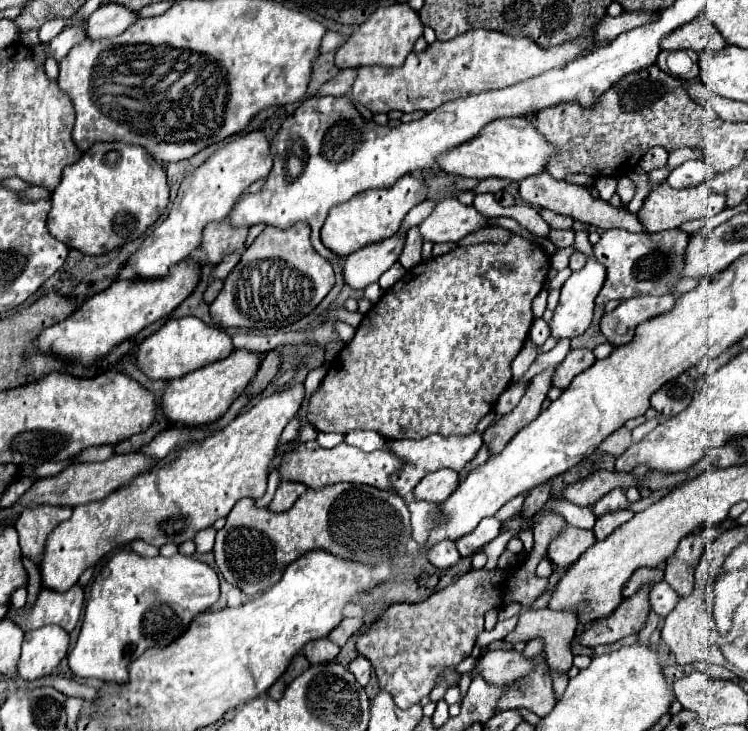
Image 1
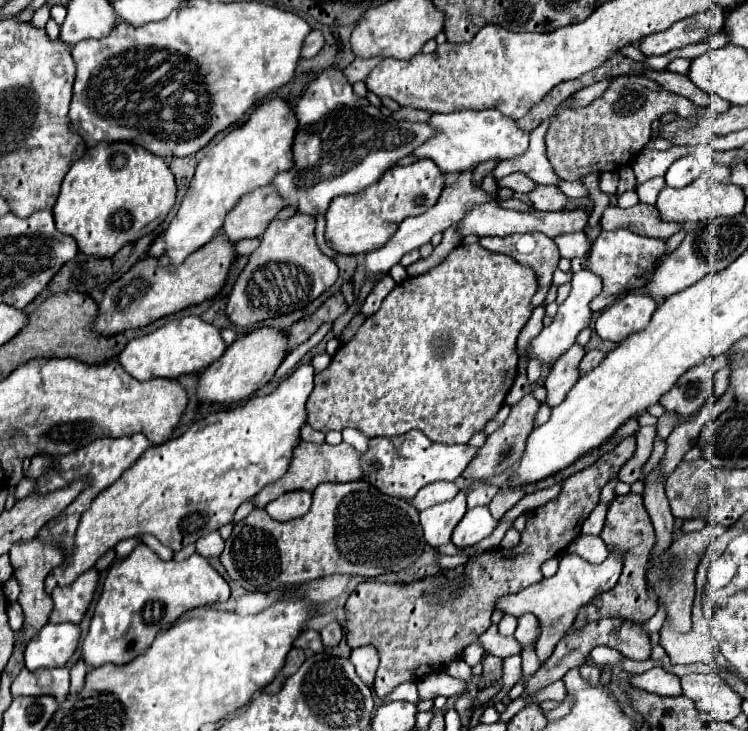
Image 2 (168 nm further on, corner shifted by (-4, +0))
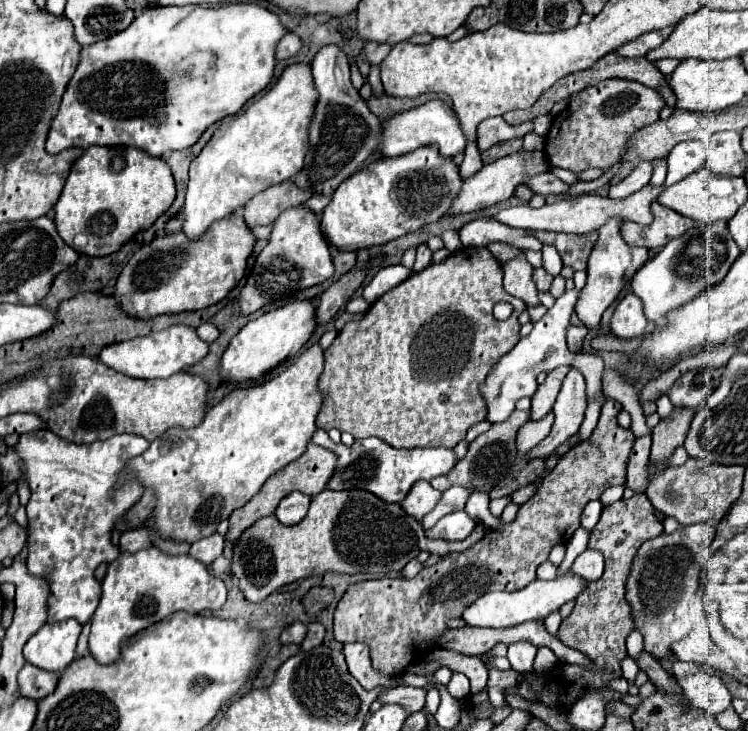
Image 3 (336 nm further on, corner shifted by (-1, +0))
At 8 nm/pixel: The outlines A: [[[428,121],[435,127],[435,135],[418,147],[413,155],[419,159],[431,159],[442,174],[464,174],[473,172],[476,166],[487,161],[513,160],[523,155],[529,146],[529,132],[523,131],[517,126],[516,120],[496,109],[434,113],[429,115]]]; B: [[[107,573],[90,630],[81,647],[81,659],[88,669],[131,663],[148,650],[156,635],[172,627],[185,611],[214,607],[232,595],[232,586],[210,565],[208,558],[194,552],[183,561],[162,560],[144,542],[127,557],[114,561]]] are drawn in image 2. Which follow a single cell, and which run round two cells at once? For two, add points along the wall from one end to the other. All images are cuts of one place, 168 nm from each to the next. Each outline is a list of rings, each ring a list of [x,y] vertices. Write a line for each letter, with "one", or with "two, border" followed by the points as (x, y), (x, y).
A: one
B: one

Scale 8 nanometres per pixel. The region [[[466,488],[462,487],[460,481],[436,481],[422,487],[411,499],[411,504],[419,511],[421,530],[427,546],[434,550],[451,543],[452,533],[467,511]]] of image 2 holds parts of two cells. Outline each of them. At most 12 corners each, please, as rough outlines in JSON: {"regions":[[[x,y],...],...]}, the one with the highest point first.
{"regions":[[[436,481],[411,499],[417,511],[454,499],[460,481]],[[466,488],[419,512],[427,546],[451,543],[467,511]]]}

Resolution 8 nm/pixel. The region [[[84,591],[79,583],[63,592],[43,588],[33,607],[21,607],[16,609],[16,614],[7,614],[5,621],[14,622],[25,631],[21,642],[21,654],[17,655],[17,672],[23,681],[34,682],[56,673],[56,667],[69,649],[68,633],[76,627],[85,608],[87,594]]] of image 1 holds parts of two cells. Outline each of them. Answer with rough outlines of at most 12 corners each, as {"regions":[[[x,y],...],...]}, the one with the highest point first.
{"regions":[[[79,583],[40,590],[34,606],[5,621],[23,631],[55,624],[70,632],[85,608]],[[55,624],[25,631],[23,681],[56,673],[70,645]]]}

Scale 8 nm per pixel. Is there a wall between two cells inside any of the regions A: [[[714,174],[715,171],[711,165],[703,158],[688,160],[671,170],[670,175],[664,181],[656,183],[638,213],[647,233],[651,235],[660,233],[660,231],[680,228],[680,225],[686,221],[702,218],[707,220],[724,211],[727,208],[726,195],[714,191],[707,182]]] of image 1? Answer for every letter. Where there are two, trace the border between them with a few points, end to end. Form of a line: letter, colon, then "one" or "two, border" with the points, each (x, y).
A: two, border (664, 181), (673, 188), (685, 188), (704, 180), (706, 181)

